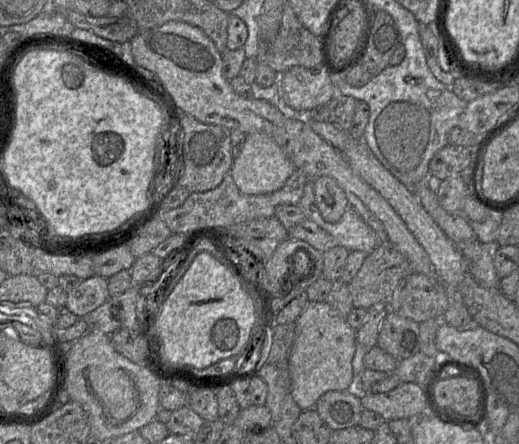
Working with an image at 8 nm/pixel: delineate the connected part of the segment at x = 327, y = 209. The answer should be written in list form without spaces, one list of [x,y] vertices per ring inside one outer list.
[[[329,176],[315,178],[313,189],[316,204],[323,219],[330,223],[338,222],[350,206],[344,190],[334,178]]]

